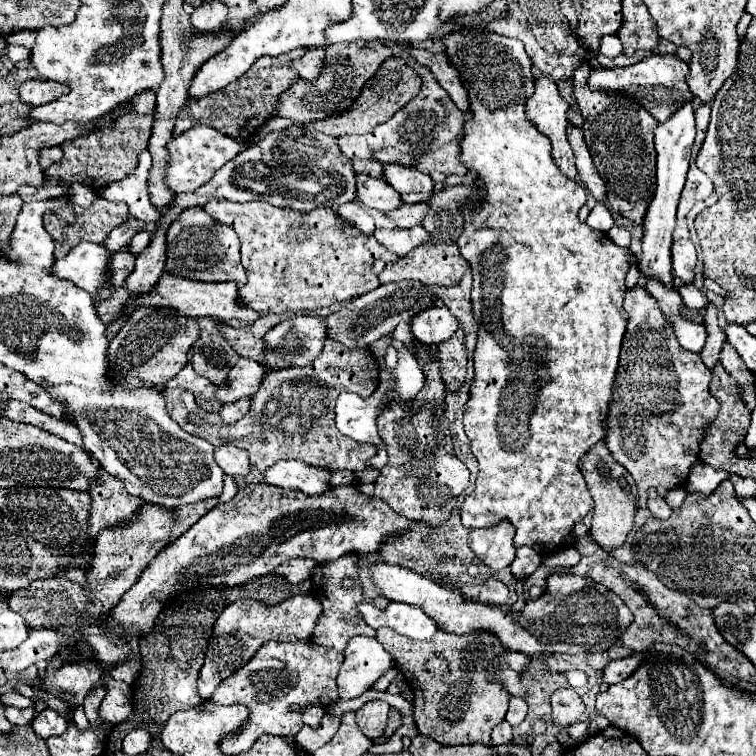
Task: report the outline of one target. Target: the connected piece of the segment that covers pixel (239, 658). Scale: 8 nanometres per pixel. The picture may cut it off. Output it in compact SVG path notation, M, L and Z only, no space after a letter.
M294 595L278 605L262 605L260 601L254 599L238 599L230 603L214 623L206 659L198 677L200 697L210 699L214 689L234 671L244 667L266 641L274 639L288 643L288 641L310 639L320 615L322 615L322 605L314 595Z

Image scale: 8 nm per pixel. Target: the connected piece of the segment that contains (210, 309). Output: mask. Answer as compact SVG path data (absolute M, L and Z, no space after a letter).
M162 275L158 287L146 299L138 299L138 307L168 307L178 311L180 315L188 317L212 317L212 319L238 319L238 321L256 321L262 313L254 311L252 307L240 303L238 285L236 283L198 283L190 279L178 279L174 275Z

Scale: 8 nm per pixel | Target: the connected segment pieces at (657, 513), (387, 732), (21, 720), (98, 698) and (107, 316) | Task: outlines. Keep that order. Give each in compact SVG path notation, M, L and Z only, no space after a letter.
M648 489L648 509L658 519L668 519L670 513L672 513L672 509L668 507L668 503L658 495L656 489Z
M390 709L390 715L388 715L388 725L386 725L386 729L384 729L384 739L388 739L388 737L392 737L400 727L402 727L402 715L396 711L396 709Z
M6 707L6 719L12 725L30 725L30 721L36 717L36 709L16 709L16 707Z
M96 687L96 689L90 691L90 693L86 695L86 699L84 699L84 709L86 709L86 715L88 715L90 723L92 723L92 727L100 725L100 719L98 719L98 713L96 713L96 711L98 711L104 695L106 695L106 689Z
M118 287L114 289L114 293L96 303L96 313L102 319L102 323L110 323L110 319L114 319L114 315L118 315L118 311L122 311L122 303L126 303L126 289Z

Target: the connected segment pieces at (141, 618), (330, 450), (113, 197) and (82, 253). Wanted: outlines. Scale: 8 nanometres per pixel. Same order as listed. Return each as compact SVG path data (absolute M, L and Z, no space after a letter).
M248 483L246 487L238 489L232 501L214 507L214 511L198 519L190 531L156 555L156 559L140 573L138 581L114 607L114 621L110 621L110 627L114 627L114 631L126 631L126 635L142 635L154 627L162 605L186 589L198 585L242 585L254 577L272 573L278 563L284 563L292 557L312 557L318 563L328 563L344 553L378 553L388 537L404 535L408 529L412 529L412 525L418 523L414 519L404 519L396 511L390 511L386 501L368 497L358 487L358 483L350 483L342 487L330 487L322 495L306 495L302 491L282 489L266 483Z
M326 339L322 353L306 367L288 367L264 375L258 391L264 391L264 403L252 403L246 417L236 425L226 427L218 413L208 413L198 407L194 393L188 389L164 389L168 415L190 435L202 437L212 445L226 441L248 451L250 465L258 471L266 471L270 465L282 459L298 459L322 469L348 469L362 471L376 455L376 445L358 443L344 437L334 425L334 403L342 391L356 391L360 397L370 397L378 387L378 363L370 349L342 351L338 343Z
M145 149L138 156L138 169L122 181L110 183L110 187L100 191L100 197L108 201L124 201L130 207L130 215L140 221L146 221L146 223L158 221L160 211L154 209L148 197L150 169L152 169L152 157L148 149Z
M82 241L66 257L54 263L54 273L58 277L70 279L90 295L98 295L98 291L106 285L110 257L112 255L104 243Z

